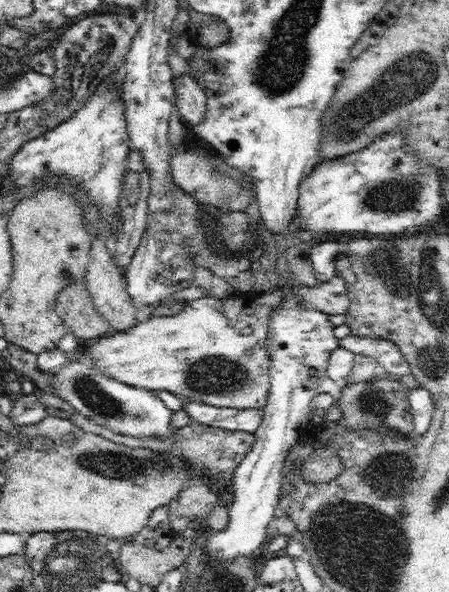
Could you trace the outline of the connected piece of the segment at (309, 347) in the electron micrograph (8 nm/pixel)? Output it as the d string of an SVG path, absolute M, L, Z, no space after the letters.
M288 294L279 306L271 313L268 335L265 341L266 351L269 355L270 389L267 395L264 418L258 430L253 434L256 442L246 458L240 461L234 471L233 502L229 505L229 520L226 527L219 532L211 532L206 543L206 554L216 562L232 562L237 558L250 558L262 547L266 539L267 527L275 516L274 509L279 505L279 495L282 494L284 481L285 461L294 447L294 443L301 440L301 429L311 426L311 401L319 393L330 393L336 404L340 399L342 388L336 386L333 379L327 374L327 365L330 354L339 346L339 339L334 336L334 326L328 320L328 314L320 310L306 308L302 298L296 294Z

